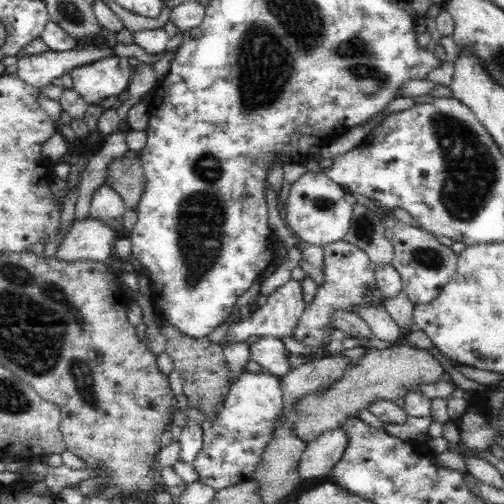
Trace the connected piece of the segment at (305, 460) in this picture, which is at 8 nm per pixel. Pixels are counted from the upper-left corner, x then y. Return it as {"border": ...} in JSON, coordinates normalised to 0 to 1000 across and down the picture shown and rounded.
{"border":[[[675,845],[649,853],[627,873],[613,877],[593,921],[595,956],[627,952],[653,940],[655,929],[679,909],[688,887],[688,863]]]}

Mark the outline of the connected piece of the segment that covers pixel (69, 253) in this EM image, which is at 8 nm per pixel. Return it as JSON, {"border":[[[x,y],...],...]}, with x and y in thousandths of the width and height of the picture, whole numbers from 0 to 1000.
{"border":[[[169,433],[149,440],[125,468],[107,510],[123,520],[200,520],[226,506],[222,480],[230,460],[194,435]]]}

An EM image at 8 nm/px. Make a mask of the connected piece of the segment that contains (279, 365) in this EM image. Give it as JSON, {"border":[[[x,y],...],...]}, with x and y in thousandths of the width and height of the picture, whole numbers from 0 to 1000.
{"border":[[[546,669],[504,671],[494,681],[496,714],[512,720],[524,740],[558,748],[573,738],[569,694],[563,681]]]}

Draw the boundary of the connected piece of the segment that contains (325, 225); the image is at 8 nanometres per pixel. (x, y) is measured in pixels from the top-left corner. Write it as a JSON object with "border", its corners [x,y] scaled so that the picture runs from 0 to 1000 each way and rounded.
{"border":[[[605,341],[583,365],[571,389],[567,437],[571,448],[603,480],[645,490],[655,482],[683,474],[694,452],[704,403],[687,391],[681,373],[651,353],[641,341]]]}

